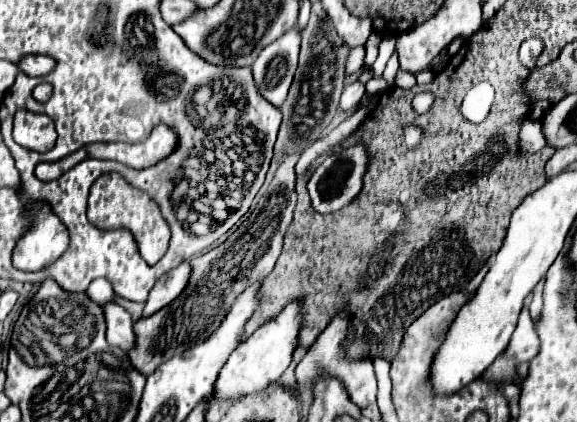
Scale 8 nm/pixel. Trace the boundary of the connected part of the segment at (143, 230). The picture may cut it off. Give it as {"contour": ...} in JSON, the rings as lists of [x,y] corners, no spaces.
{"contour":[[[107,173],[95,181],[89,193],[87,217],[99,229],[117,229],[117,227],[129,229],[135,235],[141,257],[147,261],[147,265],[155,265],[169,249],[171,231],[159,211],[159,205],[145,191],[129,185],[119,173]]]}

